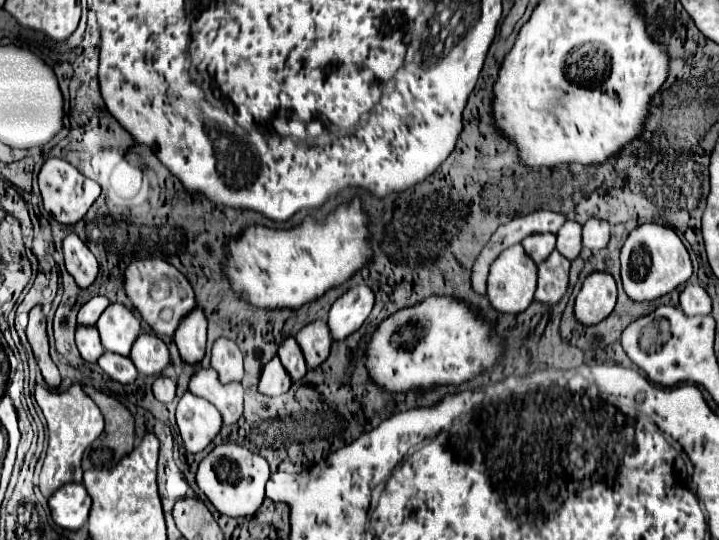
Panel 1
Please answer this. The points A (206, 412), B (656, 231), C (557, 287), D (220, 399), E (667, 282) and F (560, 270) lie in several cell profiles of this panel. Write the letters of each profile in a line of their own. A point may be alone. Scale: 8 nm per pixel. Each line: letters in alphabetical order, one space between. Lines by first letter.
A
B E
C F
D

